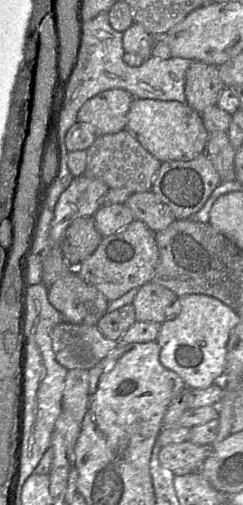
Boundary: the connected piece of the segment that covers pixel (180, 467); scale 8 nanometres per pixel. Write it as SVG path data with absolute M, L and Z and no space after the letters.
M189 440L167 444L158 454L159 462L175 476L198 472L209 453L209 447L194 444Z

